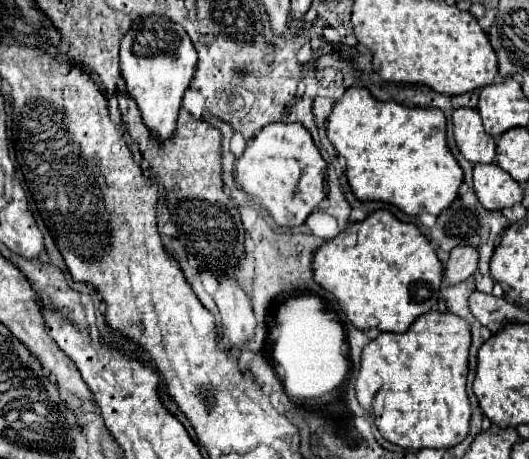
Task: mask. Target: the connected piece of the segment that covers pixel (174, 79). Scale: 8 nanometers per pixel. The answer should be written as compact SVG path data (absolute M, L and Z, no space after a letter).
M165 16L139 18L121 42L121 76L127 94L137 102L147 130L161 142L177 130L177 116L183 94L187 92L197 70L197 50L187 32Z

